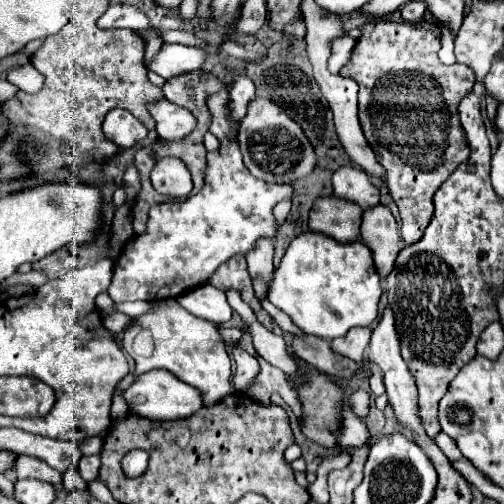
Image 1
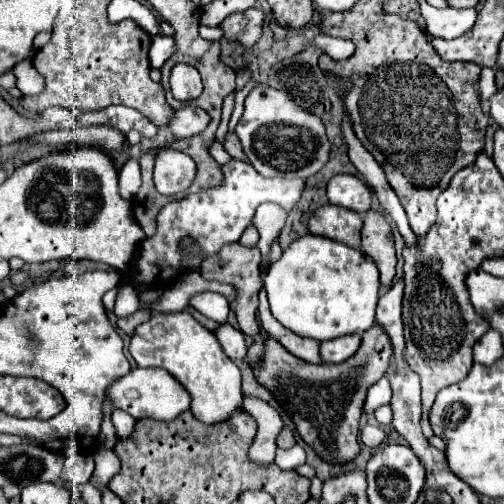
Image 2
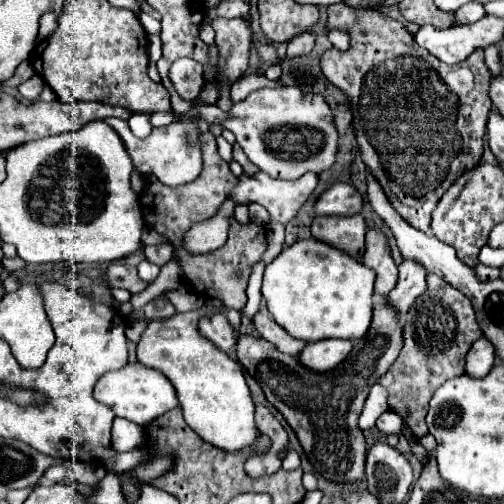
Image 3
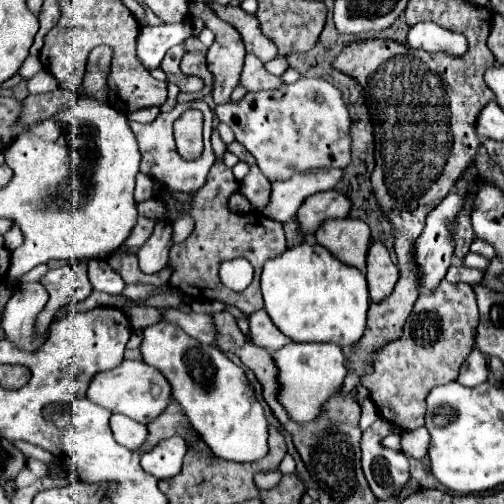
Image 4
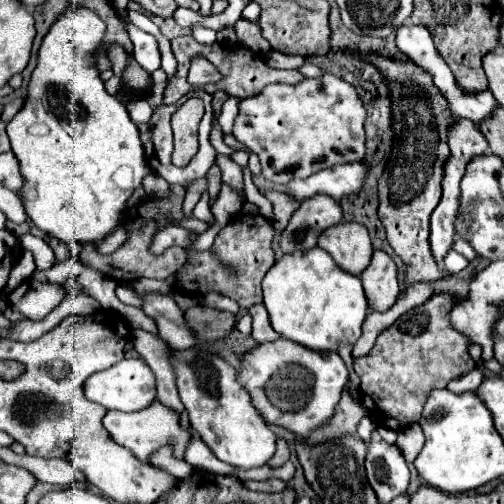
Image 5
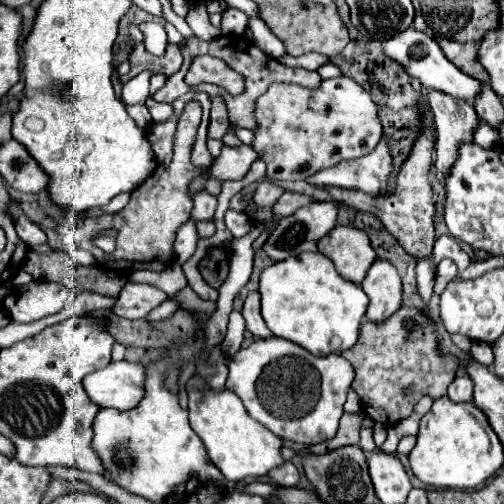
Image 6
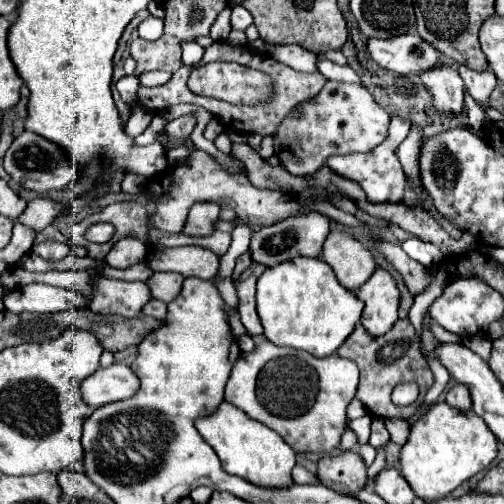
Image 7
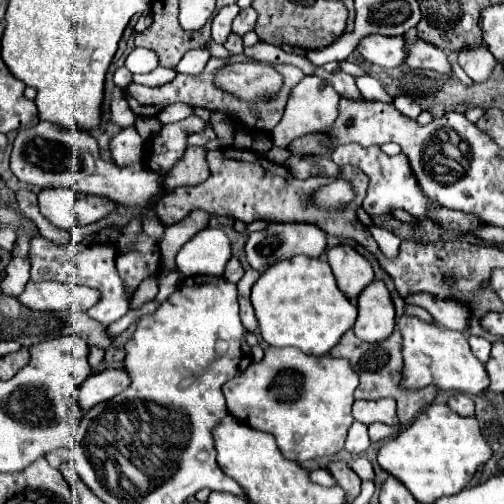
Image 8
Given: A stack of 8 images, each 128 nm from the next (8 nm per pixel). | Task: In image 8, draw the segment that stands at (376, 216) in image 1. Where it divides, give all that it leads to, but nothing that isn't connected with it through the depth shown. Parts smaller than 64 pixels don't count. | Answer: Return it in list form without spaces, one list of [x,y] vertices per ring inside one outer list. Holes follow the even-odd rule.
[[[374,280],[370,286],[366,286],[356,298],[356,308],[358,320],[352,328],[356,338],[374,344],[386,340],[394,332],[394,304],[384,282]]]

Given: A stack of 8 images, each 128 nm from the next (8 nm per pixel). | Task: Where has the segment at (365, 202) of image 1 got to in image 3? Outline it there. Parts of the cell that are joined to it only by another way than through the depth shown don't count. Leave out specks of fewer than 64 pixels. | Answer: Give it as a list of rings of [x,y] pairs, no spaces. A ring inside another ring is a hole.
[[[334,184],[314,204],[318,216],[352,216],[362,210],[362,196],[350,184]]]

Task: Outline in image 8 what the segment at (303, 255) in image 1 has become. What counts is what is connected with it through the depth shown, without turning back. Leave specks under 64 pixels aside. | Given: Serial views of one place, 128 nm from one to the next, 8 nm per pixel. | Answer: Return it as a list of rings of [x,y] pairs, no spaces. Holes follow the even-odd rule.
[[[294,256],[270,266],[252,286],[252,306],[268,346],[294,346],[304,354],[324,356],[356,322],[356,306],[338,290],[324,258]]]

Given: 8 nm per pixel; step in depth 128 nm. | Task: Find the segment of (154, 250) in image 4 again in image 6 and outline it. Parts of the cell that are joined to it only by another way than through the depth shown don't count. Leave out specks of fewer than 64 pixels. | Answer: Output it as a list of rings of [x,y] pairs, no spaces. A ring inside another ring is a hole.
[[[228,210],[226,212],[226,226],[232,232],[234,238],[242,238],[250,232],[250,220],[244,212],[236,212],[236,210]],[[188,220],[178,230],[178,236],[176,236],[176,242],[174,242],[174,254],[176,254],[178,264],[184,264],[196,252],[198,238],[194,238],[193,240],[193,234],[196,234],[196,226],[192,224],[192,220]]]

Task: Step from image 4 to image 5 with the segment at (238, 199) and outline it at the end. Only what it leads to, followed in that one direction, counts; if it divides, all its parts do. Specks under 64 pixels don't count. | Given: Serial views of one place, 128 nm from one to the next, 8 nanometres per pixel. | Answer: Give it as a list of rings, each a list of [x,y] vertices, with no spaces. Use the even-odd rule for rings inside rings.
[[[218,154],[218,156],[216,156],[216,164],[218,164],[218,168],[222,170],[222,182],[226,182],[226,184],[230,184],[230,186],[234,186],[234,188],[238,188],[238,190],[244,188],[244,184],[242,184],[244,172],[242,172],[242,168],[240,168],[230,156]]]

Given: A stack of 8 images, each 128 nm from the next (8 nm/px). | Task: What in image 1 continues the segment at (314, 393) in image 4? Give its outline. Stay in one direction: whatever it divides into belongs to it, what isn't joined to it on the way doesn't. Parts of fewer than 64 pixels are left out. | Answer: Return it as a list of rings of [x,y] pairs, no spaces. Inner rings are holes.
[[[352,328],[346,336],[334,338],[330,342],[330,346],[334,352],[338,352],[350,360],[362,362],[368,342],[370,342],[370,328]]]

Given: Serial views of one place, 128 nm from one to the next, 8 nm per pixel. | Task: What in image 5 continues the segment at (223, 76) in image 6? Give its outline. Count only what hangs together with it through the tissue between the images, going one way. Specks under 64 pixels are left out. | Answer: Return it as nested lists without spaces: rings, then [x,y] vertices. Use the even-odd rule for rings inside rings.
[[[202,56],[192,58],[192,66],[188,72],[188,82],[196,88],[200,88],[200,84],[208,84],[208,82],[220,82],[222,74],[216,70],[216,66],[212,62],[208,62]]]

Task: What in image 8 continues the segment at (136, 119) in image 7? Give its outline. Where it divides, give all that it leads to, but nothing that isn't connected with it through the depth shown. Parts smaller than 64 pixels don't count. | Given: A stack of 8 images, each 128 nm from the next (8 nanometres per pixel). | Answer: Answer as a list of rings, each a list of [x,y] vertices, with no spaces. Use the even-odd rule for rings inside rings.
[[[134,126],[124,128],[110,142],[110,152],[112,152],[114,164],[120,166],[120,168],[124,168],[124,166],[130,166],[134,162],[140,162],[142,160],[142,144],[144,144],[144,140],[136,132]]]

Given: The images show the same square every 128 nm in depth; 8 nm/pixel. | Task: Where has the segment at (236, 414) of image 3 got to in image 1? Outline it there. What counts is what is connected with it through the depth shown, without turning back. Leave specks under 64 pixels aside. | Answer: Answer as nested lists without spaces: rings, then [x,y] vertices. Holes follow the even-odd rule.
[[[166,300],[162,304],[158,304],[152,312],[136,318],[126,330],[124,330],[124,340],[122,340],[124,350],[134,358],[135,370],[134,378],[123,378],[116,389],[125,391],[130,387],[138,374],[146,372],[146,370],[154,370],[154,368],[164,368],[168,372],[172,372],[176,378],[180,378],[182,382],[194,386],[200,390],[204,406],[216,406],[218,402],[222,402],[226,396],[234,394],[234,386],[232,386],[232,364],[230,364],[230,356],[226,352],[226,344],[222,342],[216,324],[198,318],[194,314],[190,314],[186,308],[182,308],[176,300]],[[142,330],[150,330],[152,340],[154,340],[154,352],[150,356],[142,356],[136,354],[132,344],[134,338],[142,332]]]

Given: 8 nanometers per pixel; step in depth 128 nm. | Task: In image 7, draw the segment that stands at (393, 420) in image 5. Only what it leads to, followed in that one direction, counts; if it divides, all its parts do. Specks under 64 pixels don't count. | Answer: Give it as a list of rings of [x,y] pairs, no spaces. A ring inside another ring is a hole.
[[[398,320],[390,332],[384,336],[368,336],[368,332],[358,324],[354,332],[344,340],[344,344],[338,348],[338,354],[344,358],[350,358],[360,368],[360,384],[356,390],[356,398],[362,400],[362,404],[368,408],[368,412],[374,418],[410,418],[414,412],[422,406],[424,396],[428,388],[434,384],[434,374],[428,368],[428,362],[424,354],[420,352],[420,342],[416,340],[416,330],[408,320]],[[402,382],[418,382],[420,386],[420,398],[410,406],[394,406],[390,400],[392,388]]]

